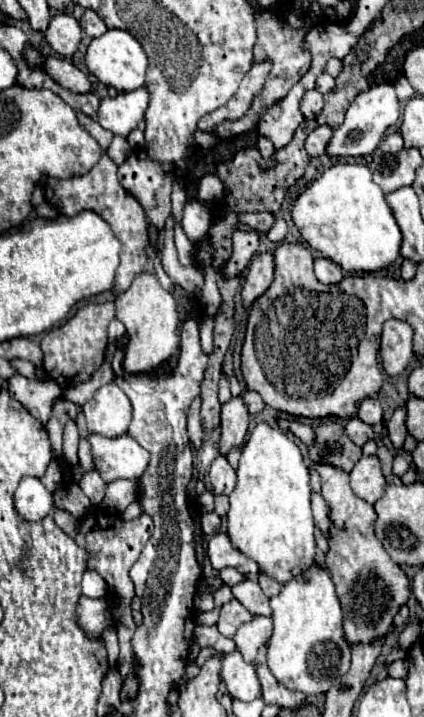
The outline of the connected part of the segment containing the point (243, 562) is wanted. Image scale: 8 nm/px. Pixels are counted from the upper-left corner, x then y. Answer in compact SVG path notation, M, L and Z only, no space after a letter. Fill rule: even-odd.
M223 532L211 538L207 546L207 556L215 570L223 570L231 566L243 574L261 574L261 568L257 566L257 562L253 562L251 558L241 554L237 548L233 548L233 544L229 542L229 536Z

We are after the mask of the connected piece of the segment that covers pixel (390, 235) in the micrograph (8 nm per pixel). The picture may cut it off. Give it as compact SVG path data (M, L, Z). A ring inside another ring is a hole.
M337 162L327 168L293 204L291 218L303 240L347 272L375 272L395 262L401 230L385 202L385 192L371 180L365 164Z

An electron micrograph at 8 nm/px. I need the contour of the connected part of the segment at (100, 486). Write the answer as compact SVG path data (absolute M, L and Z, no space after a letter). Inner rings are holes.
M89 470L89 472L85 472L85 474L81 476L79 488L81 488L81 490L85 492L85 496L97 506L97 504L103 500L103 496L105 496L107 484L105 484L103 478L97 474L97 470Z

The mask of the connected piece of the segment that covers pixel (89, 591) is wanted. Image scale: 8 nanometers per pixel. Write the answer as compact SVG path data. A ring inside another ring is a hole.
M87 570L83 574L81 586L83 586L83 596L87 596L87 598L105 598L105 594L107 594L105 580L95 570Z

